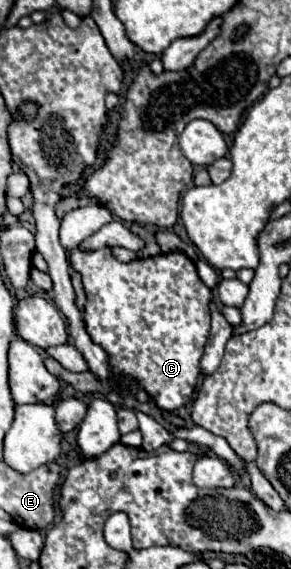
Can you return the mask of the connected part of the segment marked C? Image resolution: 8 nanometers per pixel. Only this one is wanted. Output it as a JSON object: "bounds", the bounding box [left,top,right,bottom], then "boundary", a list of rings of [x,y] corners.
{"bounds":[71,249,213,411],"boundary":[[[73,249],[71,265],[83,277],[83,287],[87,293],[83,317],[89,335],[109,353],[113,371],[135,377],[165,411],[175,411],[187,405],[195,395],[195,385],[201,375],[199,361],[209,337],[209,303],[213,301],[213,291],[201,281],[197,267],[187,257],[187,253],[175,249],[171,253],[159,253],[155,257],[121,263],[111,255],[109,249],[97,249],[93,253]]]}

